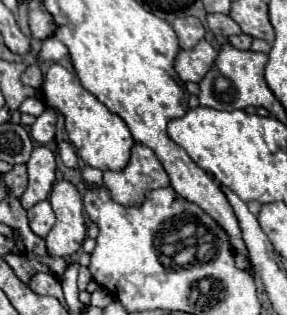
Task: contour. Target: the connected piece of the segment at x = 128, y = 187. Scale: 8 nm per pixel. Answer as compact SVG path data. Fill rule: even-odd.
M134 144L132 158L122 172L104 172L104 186L110 190L114 202L124 206L138 204L142 202L146 190L168 184L168 174L156 154L142 144Z

